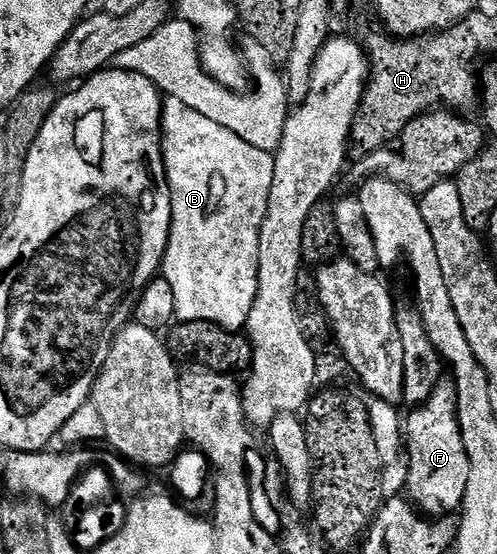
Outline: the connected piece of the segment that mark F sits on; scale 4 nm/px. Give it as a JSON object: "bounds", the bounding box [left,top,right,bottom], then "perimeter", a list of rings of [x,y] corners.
{"bounds":[404,378,468,518],"perimeter":[[[443,378],[436,386],[436,390],[429,396],[425,404],[417,405],[414,412],[404,420],[404,448],[410,452],[410,469],[406,472],[406,488],[409,499],[416,505],[419,513],[430,518],[442,518],[447,514],[454,514],[461,509],[462,499],[468,490],[468,454],[464,450],[464,438],[460,434],[458,421],[458,391],[454,389],[454,381]]]}

